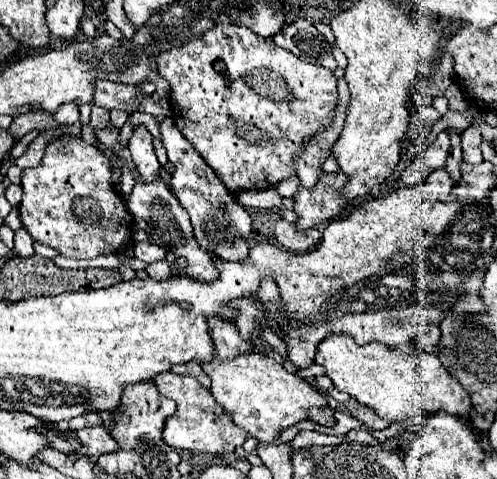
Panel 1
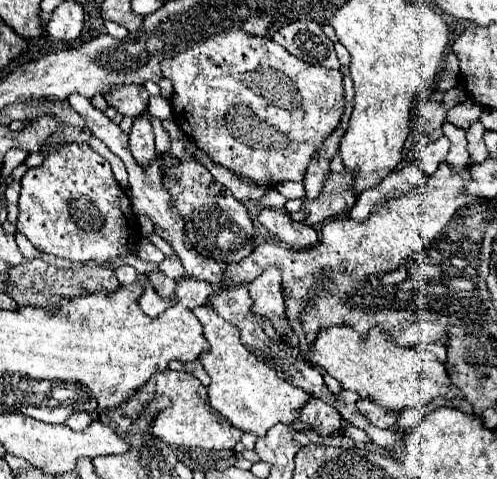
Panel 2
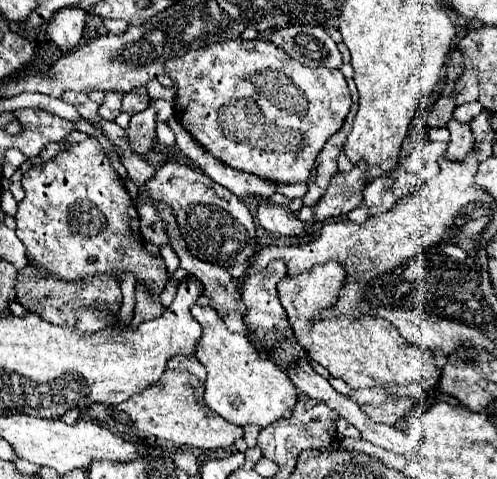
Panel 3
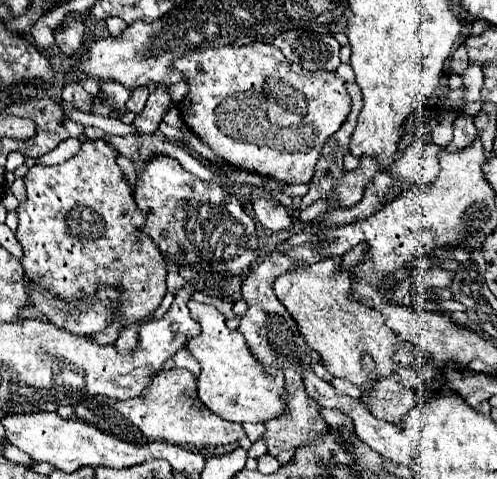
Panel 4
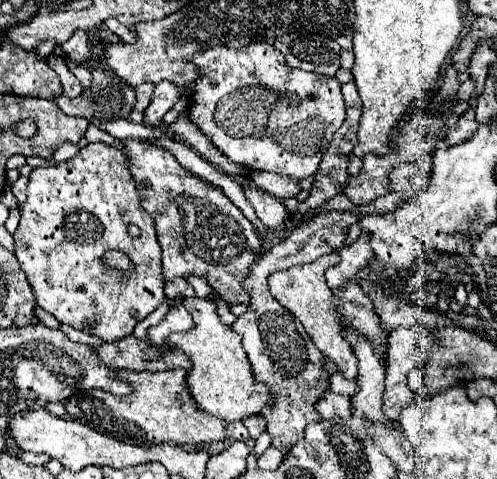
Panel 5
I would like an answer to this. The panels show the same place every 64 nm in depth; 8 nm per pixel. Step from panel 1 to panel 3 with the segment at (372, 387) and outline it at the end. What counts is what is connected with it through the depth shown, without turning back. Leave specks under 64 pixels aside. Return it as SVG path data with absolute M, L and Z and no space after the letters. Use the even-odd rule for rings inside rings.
M338 262L314 266L310 272L300 276L284 276L278 284L278 294L286 310L286 318L308 358L324 366L332 378L342 378L350 388L378 386L396 400L408 396L414 402L420 402L426 398L428 392L438 388L442 376L442 368L436 366L432 350L406 346L406 340L398 334L398 330L382 318L362 316L360 320L352 320L348 316L340 316L318 322L318 314L336 302L336 292L342 284L344 270Z

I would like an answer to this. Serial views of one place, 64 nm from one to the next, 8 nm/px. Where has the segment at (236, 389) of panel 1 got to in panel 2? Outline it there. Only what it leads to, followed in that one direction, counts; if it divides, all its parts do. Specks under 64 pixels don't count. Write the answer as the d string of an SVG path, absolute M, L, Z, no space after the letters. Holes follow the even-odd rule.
M202 306L196 308L194 314L202 322L204 336L210 342L210 352L204 352L198 360L212 378L212 384L208 386L212 408L216 408L236 428L256 436L266 436L266 432L276 424L292 424L298 418L300 408L314 396L292 386L284 374L272 368L270 358L266 360L262 352L250 352L242 344L238 328L220 318L212 308Z

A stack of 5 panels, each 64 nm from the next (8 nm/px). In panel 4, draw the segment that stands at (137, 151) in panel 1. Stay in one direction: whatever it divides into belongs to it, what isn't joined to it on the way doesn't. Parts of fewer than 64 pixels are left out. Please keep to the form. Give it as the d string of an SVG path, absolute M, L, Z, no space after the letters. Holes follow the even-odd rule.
M160 86L154 94L150 94L144 110L136 116L134 120L134 128L136 128L136 136L148 136L148 134L156 134L158 124L162 122L166 108L172 104L170 96L166 92L166 86Z

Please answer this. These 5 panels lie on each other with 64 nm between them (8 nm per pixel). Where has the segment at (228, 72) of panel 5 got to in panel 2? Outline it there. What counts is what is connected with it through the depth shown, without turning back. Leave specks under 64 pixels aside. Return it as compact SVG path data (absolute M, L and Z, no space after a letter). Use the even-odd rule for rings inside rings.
M224 30L218 34L212 34L212 38L198 42L194 46L190 46L186 52L180 52L172 58L166 58L164 62L160 62L160 70L166 78L172 80L174 84L174 94L172 94L172 112L174 112L174 120L180 126L180 130L194 140L194 144L216 164L236 172L238 176L244 176L248 180L252 180L256 186L274 186L280 182L288 182L288 180L302 180L304 178L304 170L310 162L310 158L316 154L318 146L326 140L328 134L332 134L340 122L342 110L344 110L344 92L342 92L342 74L340 70L328 70L322 66L310 66L302 60L298 60L296 56L292 56L288 50L280 48L278 44L272 42L272 38L260 38L260 36L252 36L244 30Z

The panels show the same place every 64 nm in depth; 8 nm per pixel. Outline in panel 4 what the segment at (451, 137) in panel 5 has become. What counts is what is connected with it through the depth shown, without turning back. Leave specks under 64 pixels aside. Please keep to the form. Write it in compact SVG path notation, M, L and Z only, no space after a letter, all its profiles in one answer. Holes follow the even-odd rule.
M458 116L458 118L452 122L452 126L454 126L454 138L452 138L452 142L446 146L448 152L456 152L458 148L466 148L466 146L468 146L472 140L476 140L476 136L478 136L472 118Z

